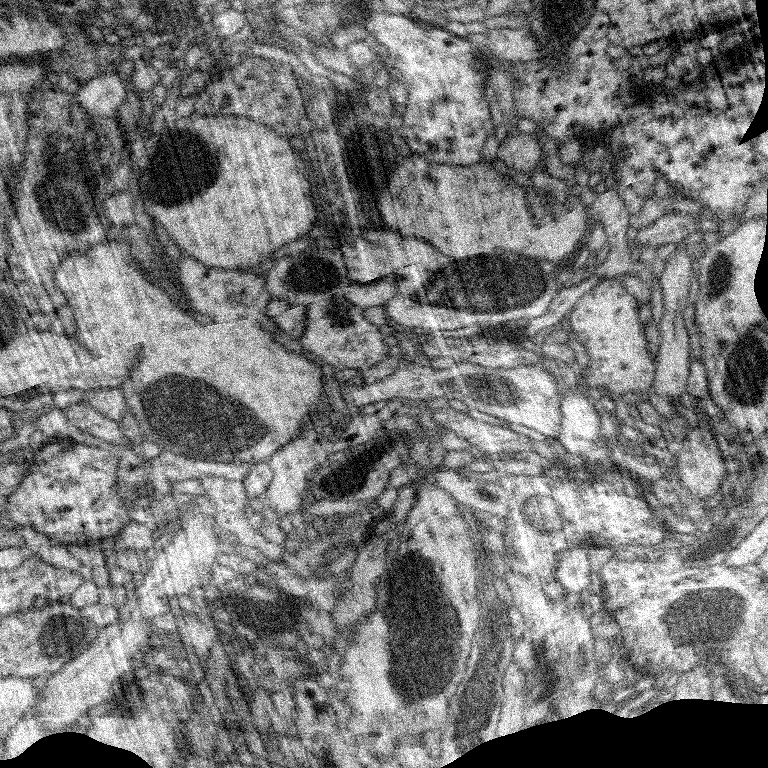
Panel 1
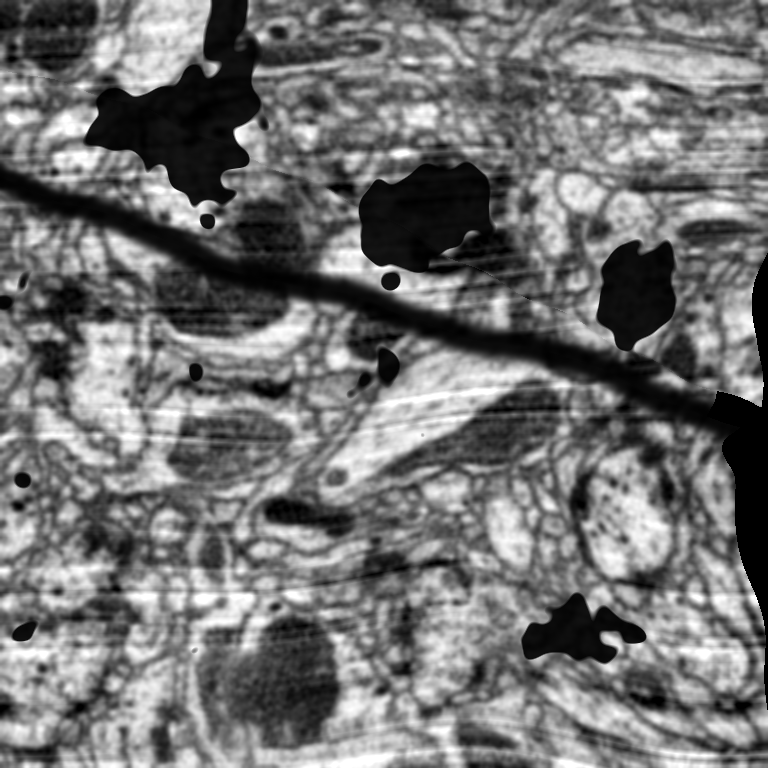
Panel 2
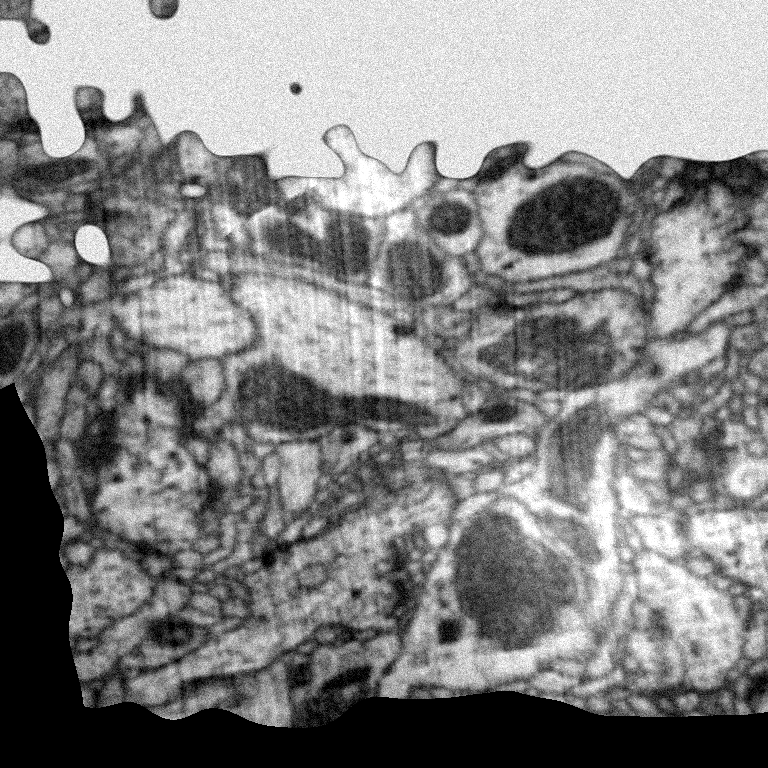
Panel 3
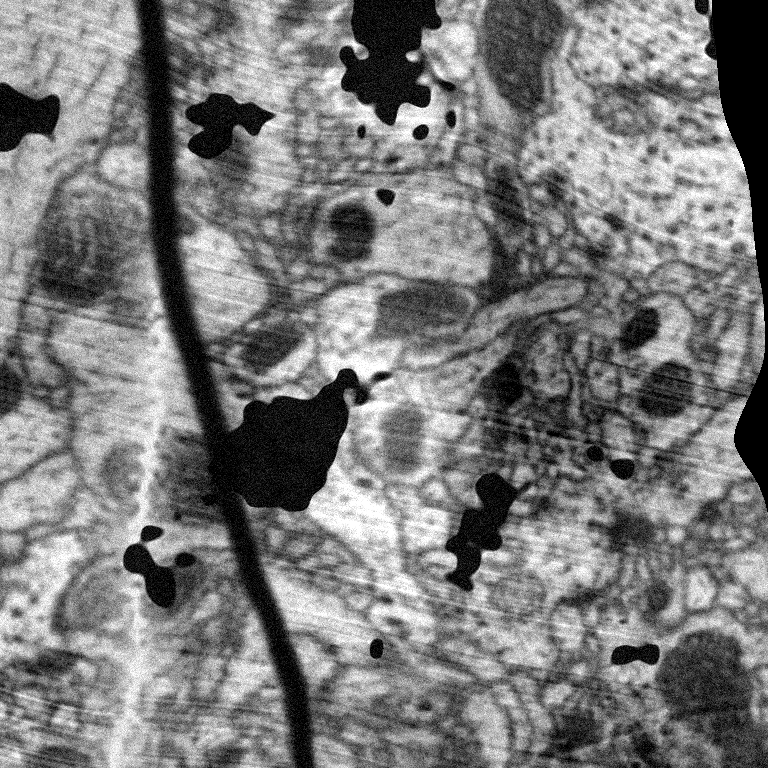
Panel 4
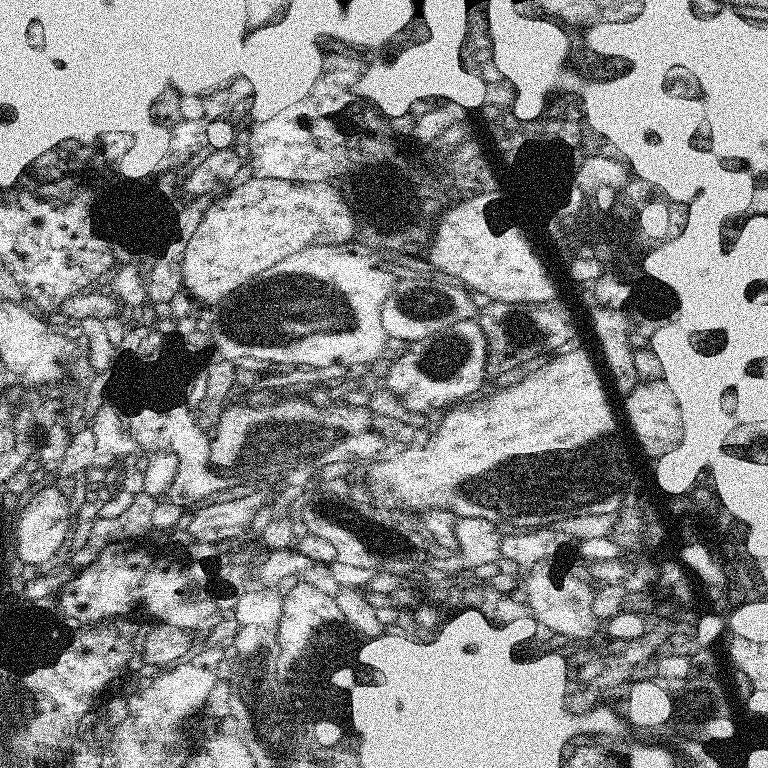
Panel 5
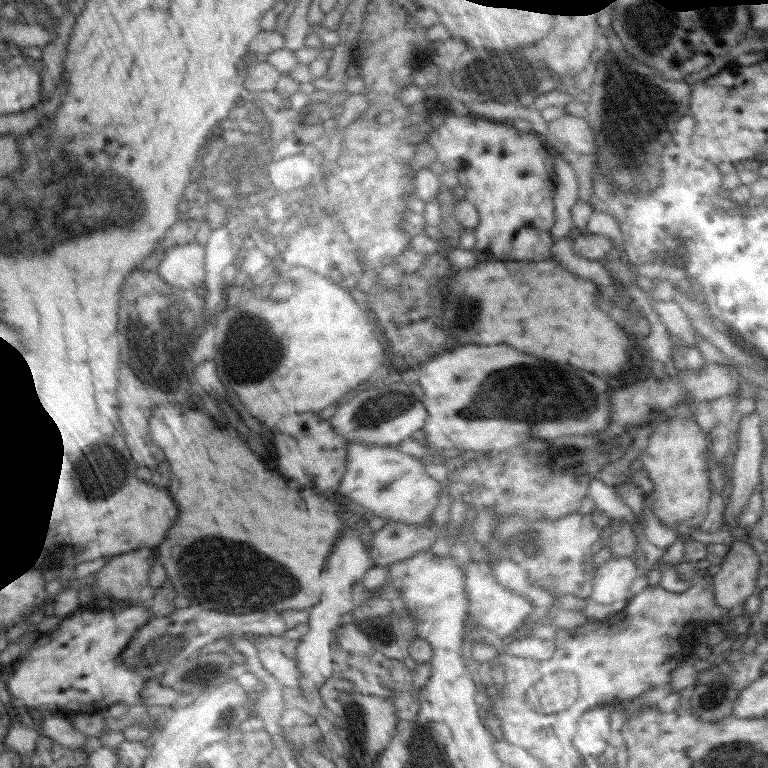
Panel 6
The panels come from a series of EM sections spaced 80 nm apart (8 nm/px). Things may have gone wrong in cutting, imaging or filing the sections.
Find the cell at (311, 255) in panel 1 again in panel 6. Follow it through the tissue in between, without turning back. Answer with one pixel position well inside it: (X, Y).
(382, 415)

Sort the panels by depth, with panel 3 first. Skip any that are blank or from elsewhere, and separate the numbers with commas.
3, 2, 5, 1, 6, 4

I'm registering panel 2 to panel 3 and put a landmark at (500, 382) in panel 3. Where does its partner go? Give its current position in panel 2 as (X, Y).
(273, 473)

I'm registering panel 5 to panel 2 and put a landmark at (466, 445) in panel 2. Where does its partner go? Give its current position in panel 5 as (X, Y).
(495, 491)

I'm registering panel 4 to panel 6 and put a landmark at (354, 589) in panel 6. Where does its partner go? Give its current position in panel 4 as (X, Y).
(273, 527)

